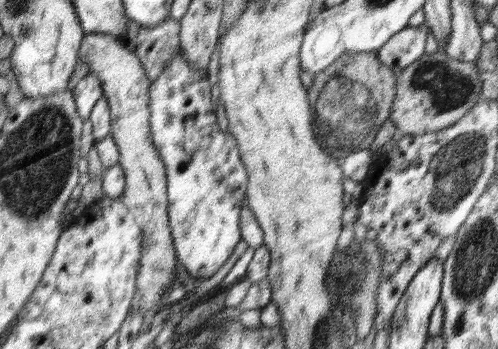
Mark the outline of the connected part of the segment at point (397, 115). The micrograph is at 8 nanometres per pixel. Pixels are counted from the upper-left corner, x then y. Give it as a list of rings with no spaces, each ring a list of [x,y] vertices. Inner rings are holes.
[[[436,51],[430,55],[424,53],[418,60],[403,69],[397,80],[396,98],[392,102],[390,118],[388,118],[388,121],[396,125],[396,131],[398,131],[396,139],[408,134],[414,136],[444,130],[452,126],[453,121],[459,121],[462,116],[466,116],[476,104],[482,102],[482,80],[475,63],[450,58],[446,52]]]

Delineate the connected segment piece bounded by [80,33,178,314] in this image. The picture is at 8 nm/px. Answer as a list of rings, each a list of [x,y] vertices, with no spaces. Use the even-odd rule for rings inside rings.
[[[86,33],[81,42],[80,60],[97,74],[111,111],[111,132],[119,151],[120,167],[125,172],[125,189],[120,199],[134,214],[144,229],[144,252],[137,274],[137,290],[132,313],[144,314],[162,300],[166,287],[176,277],[177,254],[169,228],[167,178],[158,150],[150,135],[150,84],[144,64],[116,36],[104,33]]]

